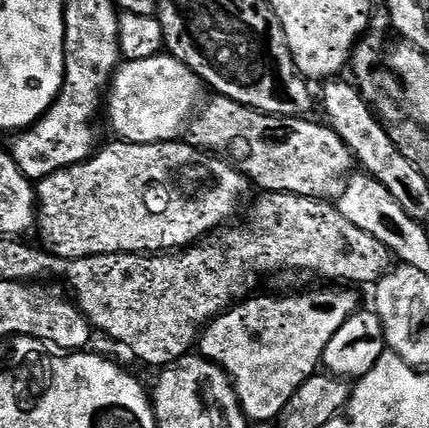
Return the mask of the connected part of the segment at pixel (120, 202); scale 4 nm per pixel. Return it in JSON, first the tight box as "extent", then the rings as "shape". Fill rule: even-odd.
{"extent":[35,139,251,261],"shape":[[[117,139],[114,142],[106,149],[98,148],[86,161],[55,171],[36,182],[39,208],[35,233],[41,236],[40,248],[51,255],[74,261],[108,253],[152,255],[181,251],[196,246],[214,231],[228,226],[236,218],[233,216],[241,200],[251,190],[251,182],[226,158],[197,149],[184,140],[131,143]]]}

